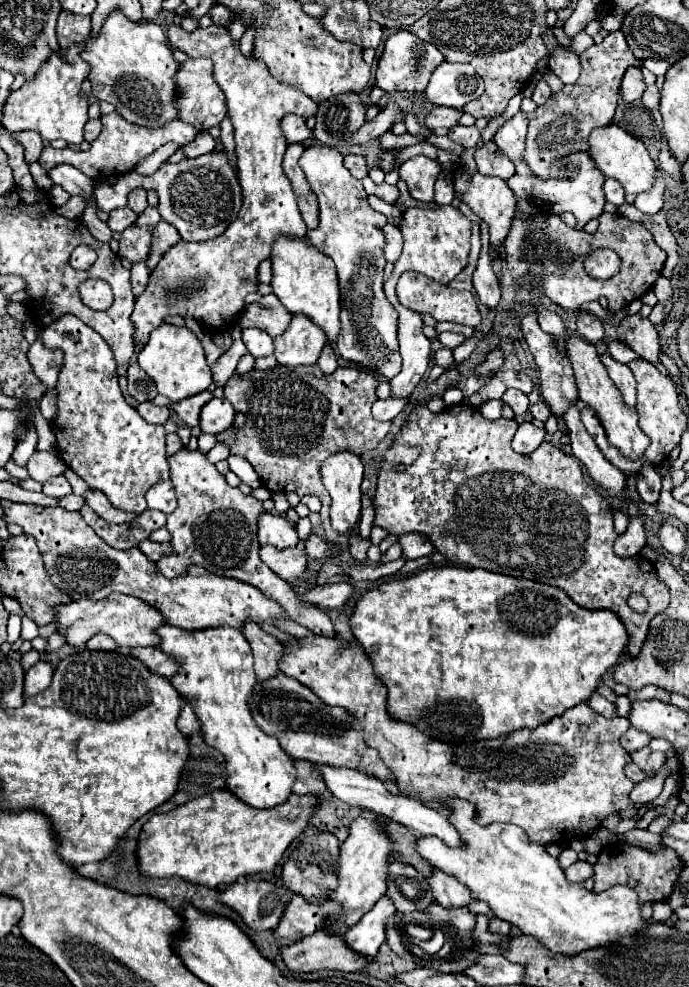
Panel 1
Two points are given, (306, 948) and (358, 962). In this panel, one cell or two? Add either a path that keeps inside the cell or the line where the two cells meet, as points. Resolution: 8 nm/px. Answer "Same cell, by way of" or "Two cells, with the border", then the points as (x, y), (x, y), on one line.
Same cell, by way of (326, 944)

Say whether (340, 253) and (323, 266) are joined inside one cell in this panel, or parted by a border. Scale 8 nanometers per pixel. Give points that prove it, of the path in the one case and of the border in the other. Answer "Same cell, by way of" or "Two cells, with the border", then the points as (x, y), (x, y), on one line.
Two cells, with the border (306, 234), (310, 244), (316, 247), (316, 250), (328, 255), (333, 260), (337, 270), (340, 291), (340, 331), (336, 344)

